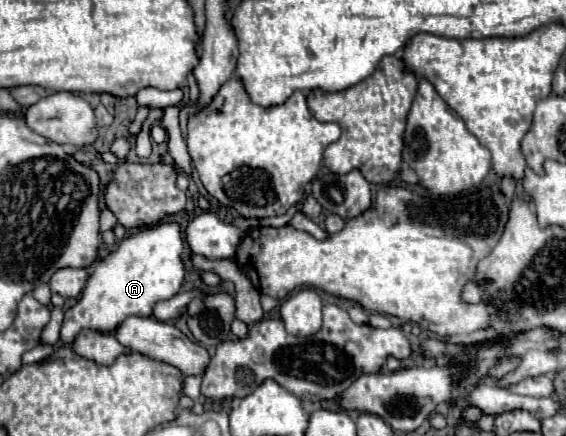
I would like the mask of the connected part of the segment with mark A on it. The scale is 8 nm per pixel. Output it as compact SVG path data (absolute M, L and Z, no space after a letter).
M160 222L124 238L108 258L100 260L94 274L88 278L82 298L64 314L60 340L72 344L82 328L112 332L126 316L150 316L156 302L168 300L180 292L188 260L184 250L186 240L178 222Z

